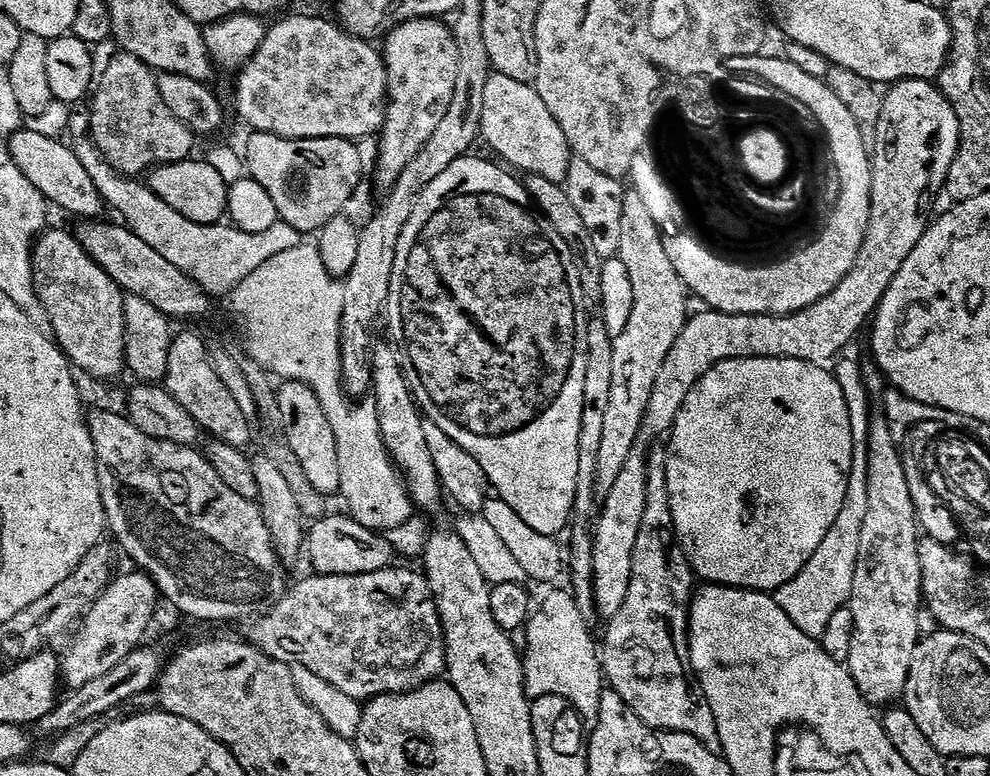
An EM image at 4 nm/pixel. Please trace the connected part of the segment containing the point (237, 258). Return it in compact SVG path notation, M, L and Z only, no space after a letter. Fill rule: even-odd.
M110 170L102 178L97 177L95 183L101 199L124 218L123 223L131 235L150 246L179 272L186 268L183 272L185 277L209 296L229 293L266 260L296 246L294 229L281 220L258 233L244 232L230 224L222 226L220 222L198 224L170 208L143 183L140 185L139 181L122 177L115 171Z

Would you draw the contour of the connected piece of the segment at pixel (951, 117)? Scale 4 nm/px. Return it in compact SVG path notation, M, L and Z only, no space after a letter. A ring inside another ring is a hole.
M860 79L854 96L840 96L839 102L846 108L851 120L859 128L859 134L869 153L871 172L871 200L867 232L863 238L858 258L853 264L856 272L849 269L842 282L830 290L818 302L791 312L789 316L751 316L750 314L726 314L713 310L702 310L696 317L689 319L674 342L673 348L666 354L665 364L657 376L653 393L649 396L648 408L641 422L641 442L652 444L667 437L684 405L684 398L699 380L715 364L727 360L742 358L782 358L783 360L804 360L807 364L823 365L824 360L839 357L848 345L861 335L862 329L869 323L870 317L877 311L879 300L888 290L890 282L896 279L892 268L901 268L902 262L913 252L914 246L921 240L929 222L930 204L942 188L948 171L951 170L960 153L960 120L947 97L938 92L931 81L907 80L891 85L884 100L878 106L872 106L875 85L871 81ZM870 126L875 131L870 137Z

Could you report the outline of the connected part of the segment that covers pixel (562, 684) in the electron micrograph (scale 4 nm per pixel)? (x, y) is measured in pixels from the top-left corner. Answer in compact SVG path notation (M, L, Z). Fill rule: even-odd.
M567 589L548 594L544 600L546 603L540 610L533 611L524 626L527 634L534 634L536 640L530 644L536 646L535 665L530 670L536 670L537 665L540 665L540 676L534 678L537 683L534 690L538 697L560 696L577 712L585 725L595 725L600 713L600 698L604 694L602 662L597 643L595 646L582 626L578 606Z

